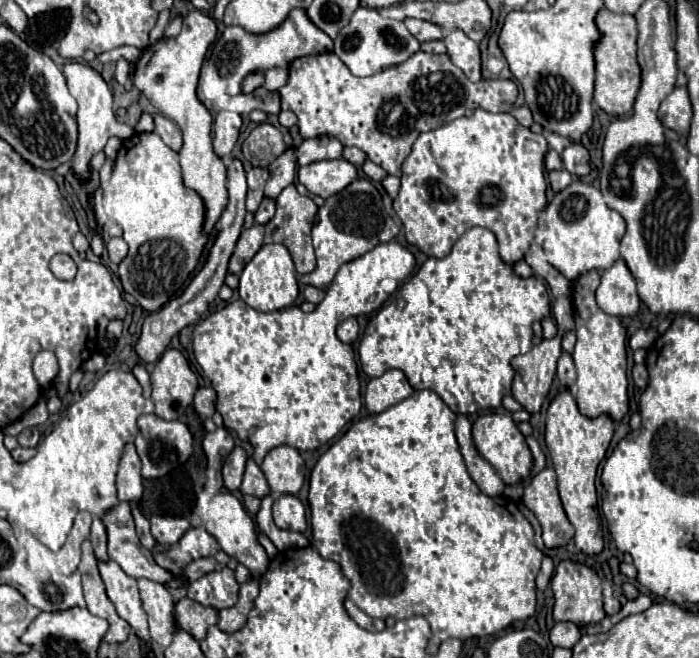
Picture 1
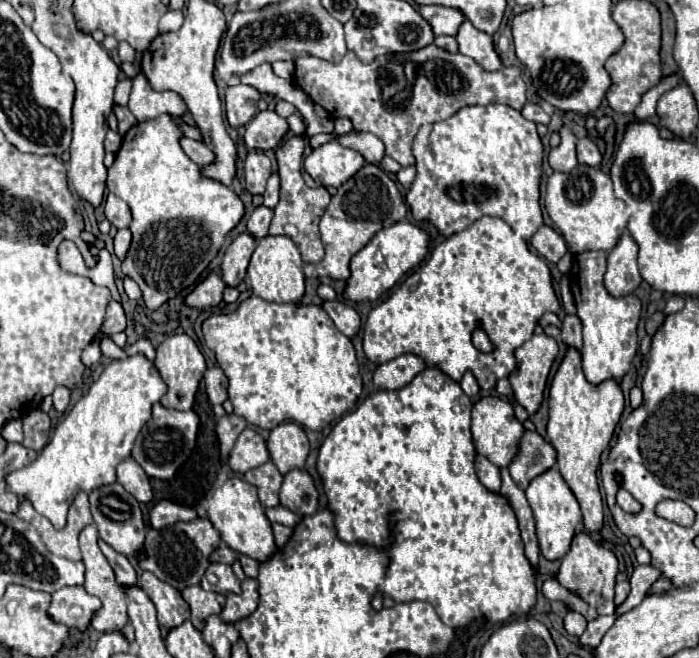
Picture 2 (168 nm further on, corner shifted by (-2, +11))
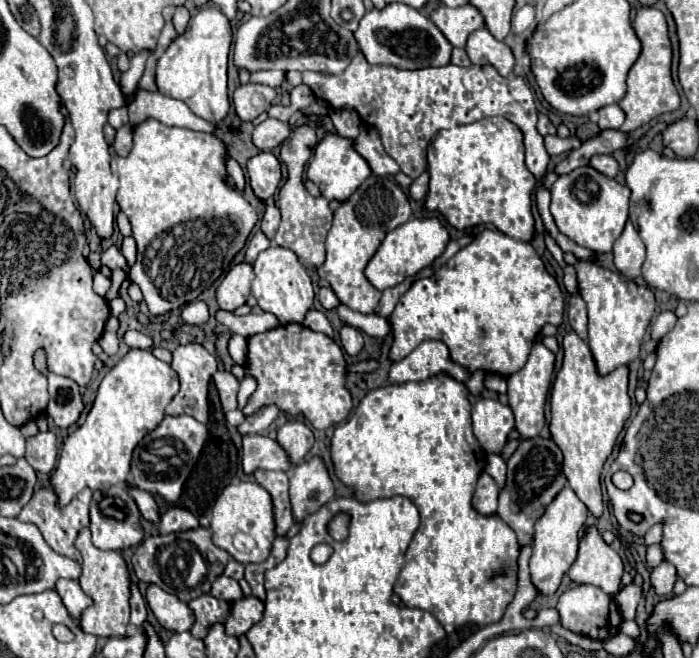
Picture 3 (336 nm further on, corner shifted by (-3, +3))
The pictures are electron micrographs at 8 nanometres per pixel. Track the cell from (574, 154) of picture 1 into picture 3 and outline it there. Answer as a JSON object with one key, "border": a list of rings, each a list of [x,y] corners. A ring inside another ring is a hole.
{"border":[[[594,156],[590,160],[590,166],[596,168],[598,172],[610,176],[610,178],[614,178],[620,172],[620,166],[618,166],[618,162],[616,162],[614,156]]]}

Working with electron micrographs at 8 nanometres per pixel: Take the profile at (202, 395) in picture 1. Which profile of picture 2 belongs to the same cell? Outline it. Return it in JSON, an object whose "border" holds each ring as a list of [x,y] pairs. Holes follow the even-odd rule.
{"border":[[[209,368],[203,376],[205,380],[205,390],[207,390],[207,398],[209,404],[223,404],[227,400],[227,378],[223,374],[221,368]]]}

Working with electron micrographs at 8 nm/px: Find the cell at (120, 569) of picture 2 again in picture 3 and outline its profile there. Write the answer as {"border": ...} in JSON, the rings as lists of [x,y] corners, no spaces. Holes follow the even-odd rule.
{"border":[[[132,584],[132,600],[130,600],[130,606],[132,606],[132,616],[130,616],[130,624],[142,628],[142,624],[146,622],[146,602],[142,598],[142,594],[138,592],[138,586]]]}

